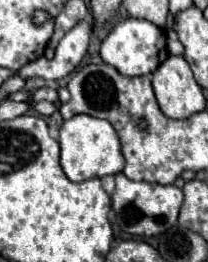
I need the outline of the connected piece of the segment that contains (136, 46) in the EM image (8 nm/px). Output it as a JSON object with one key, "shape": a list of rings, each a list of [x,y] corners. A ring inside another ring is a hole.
{"shape":[[[125,18],[123,22],[115,24],[113,30],[107,34],[107,38],[101,42],[99,54],[105,64],[113,66],[119,74],[129,78],[151,74],[169,56],[165,46],[165,32],[153,22],[137,18]]]}

